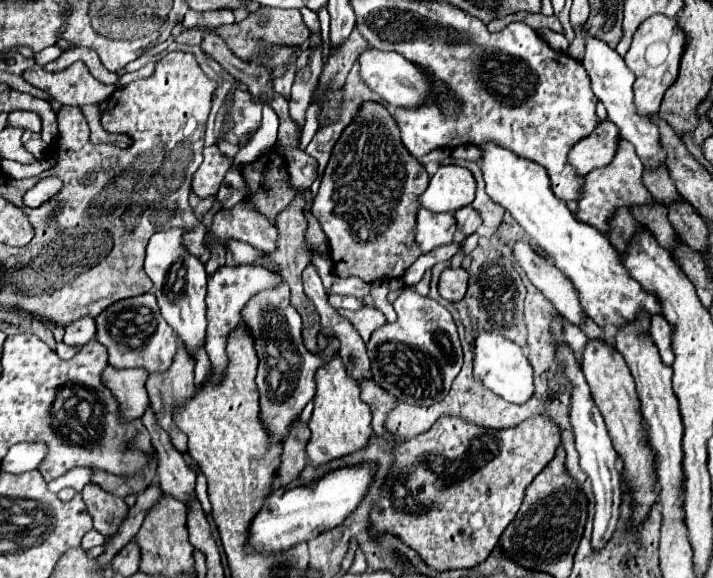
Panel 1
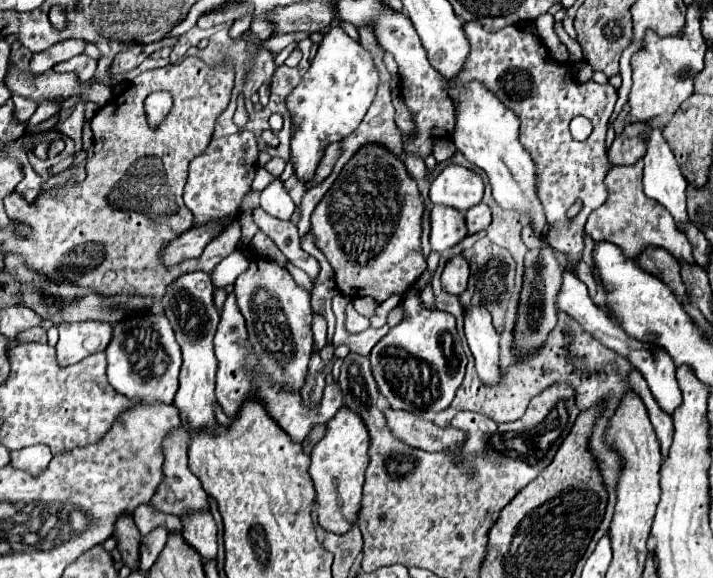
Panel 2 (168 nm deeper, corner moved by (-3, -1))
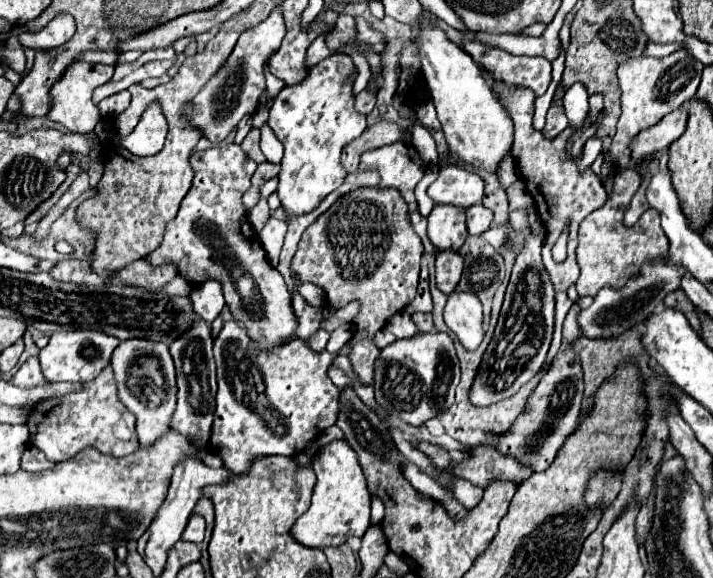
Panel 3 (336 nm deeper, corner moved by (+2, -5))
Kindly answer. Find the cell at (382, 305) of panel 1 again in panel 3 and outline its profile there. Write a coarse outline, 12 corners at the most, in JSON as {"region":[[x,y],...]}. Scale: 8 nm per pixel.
{"region":[[401,310],[385,326],[397,338],[419,332],[411,314]]}

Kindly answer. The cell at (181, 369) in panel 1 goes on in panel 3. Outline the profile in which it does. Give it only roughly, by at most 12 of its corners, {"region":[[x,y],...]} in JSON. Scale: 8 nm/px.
{"region":[[193,512],[183,540],[199,544],[205,534],[205,520]]}

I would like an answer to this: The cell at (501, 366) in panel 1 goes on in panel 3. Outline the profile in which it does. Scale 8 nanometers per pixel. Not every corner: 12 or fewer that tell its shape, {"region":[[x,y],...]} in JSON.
{"region":[[453,292],[445,322],[467,350],[485,338],[481,302]]}

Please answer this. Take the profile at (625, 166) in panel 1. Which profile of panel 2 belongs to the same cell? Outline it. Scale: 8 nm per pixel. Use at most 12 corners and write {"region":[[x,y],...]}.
{"region":[[642,162],[610,168],[584,234],[636,260],[648,246],[694,264],[688,238],[642,192]]}

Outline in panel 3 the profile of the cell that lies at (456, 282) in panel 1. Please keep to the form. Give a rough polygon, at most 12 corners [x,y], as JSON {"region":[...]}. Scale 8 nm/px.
{"region":[[453,250],[437,254],[437,288],[451,294],[463,272],[463,258]]}

